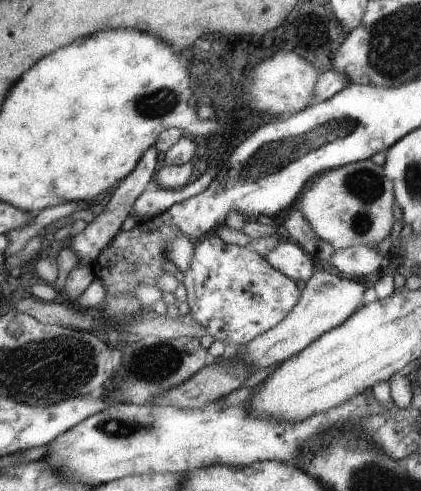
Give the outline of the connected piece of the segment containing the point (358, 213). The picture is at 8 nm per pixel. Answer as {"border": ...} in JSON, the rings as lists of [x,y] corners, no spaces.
{"border":[[[371,159],[331,169],[314,179],[311,187],[304,191],[298,207],[319,238],[335,250],[357,245],[373,247],[391,231],[394,183],[385,177],[385,171]]]}

